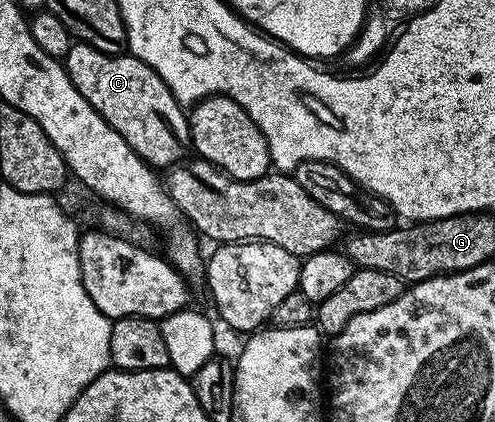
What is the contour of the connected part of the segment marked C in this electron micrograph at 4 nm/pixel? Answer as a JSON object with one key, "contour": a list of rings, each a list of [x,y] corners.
{"contour":[[[80,42],[70,43],[63,63],[71,82],[75,82],[75,90],[91,102],[91,106],[114,130],[123,134],[123,142],[127,142],[127,146],[131,146],[131,150],[135,150],[146,164],[157,170],[168,170],[190,155],[186,109],[177,101],[175,94],[171,94],[167,82],[151,70],[151,66],[128,54],[108,56],[95,50],[95,46]]]}

